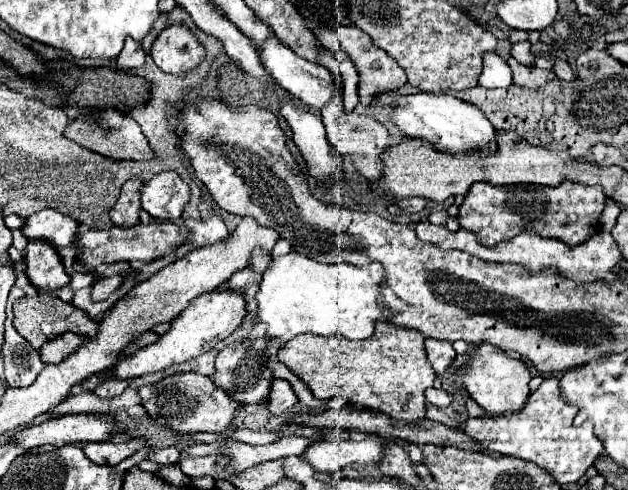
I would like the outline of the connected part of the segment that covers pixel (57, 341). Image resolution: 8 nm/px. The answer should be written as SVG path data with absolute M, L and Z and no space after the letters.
M65 332L65 334L59 334L57 338L51 338L49 342L45 342L39 348L39 354L45 364L57 364L65 356L69 356L73 350L77 350L81 344L83 344L83 338L79 334Z

